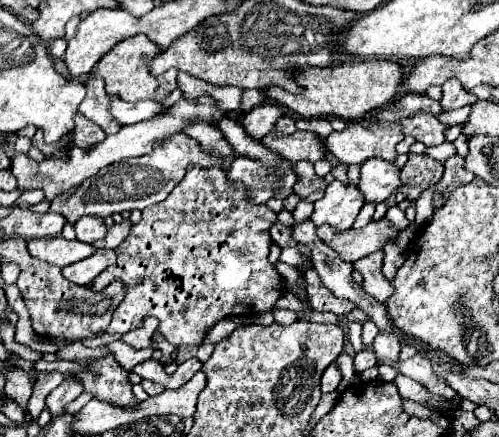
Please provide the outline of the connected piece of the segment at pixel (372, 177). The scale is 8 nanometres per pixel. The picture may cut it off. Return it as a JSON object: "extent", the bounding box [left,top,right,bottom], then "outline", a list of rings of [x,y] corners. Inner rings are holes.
{"extent":[358,160,400,202],"outline":[[[366,160],[360,166],[358,188],[364,194],[366,202],[384,202],[400,186],[398,168],[386,160]]]}

